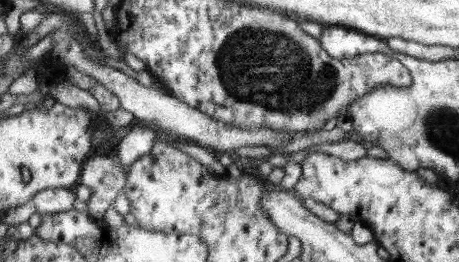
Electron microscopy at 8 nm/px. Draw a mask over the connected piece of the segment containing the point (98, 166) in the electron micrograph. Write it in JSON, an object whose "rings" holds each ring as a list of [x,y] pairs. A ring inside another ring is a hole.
{"rings":[[[93,156],[84,161],[80,184],[91,190],[87,206],[90,216],[105,222],[105,212],[126,186],[130,169],[117,158]]]}

